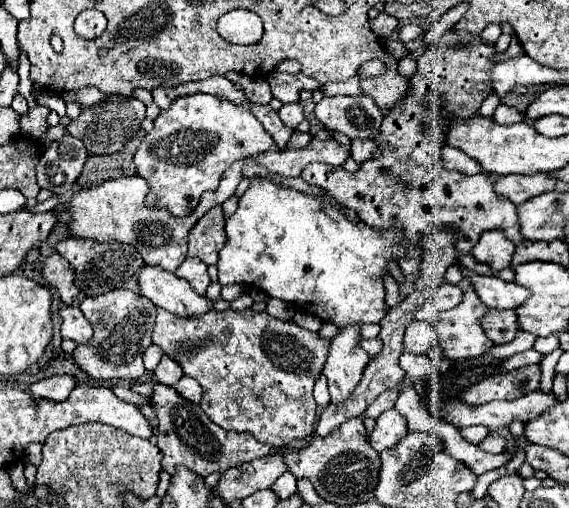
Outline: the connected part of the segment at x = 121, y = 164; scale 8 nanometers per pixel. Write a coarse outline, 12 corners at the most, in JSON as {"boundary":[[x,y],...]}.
{"boundary":[[140,135],[114,155],[88,155],[78,187],[134,175]]}

